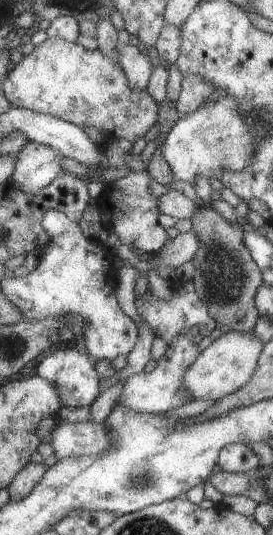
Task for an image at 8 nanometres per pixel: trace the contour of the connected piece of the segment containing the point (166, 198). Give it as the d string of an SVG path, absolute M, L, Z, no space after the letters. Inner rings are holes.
M174 187L156 198L156 207L158 213L170 215L176 220L185 220L190 219L194 210L199 210L202 206L190 191Z

